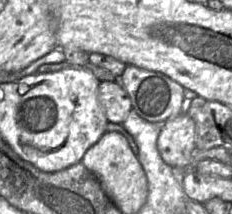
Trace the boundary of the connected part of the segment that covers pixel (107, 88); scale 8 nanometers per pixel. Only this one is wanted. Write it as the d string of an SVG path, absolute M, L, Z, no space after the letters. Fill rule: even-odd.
M102 81L98 86L98 100L109 122L122 124L132 110L132 102L125 88L117 81Z

